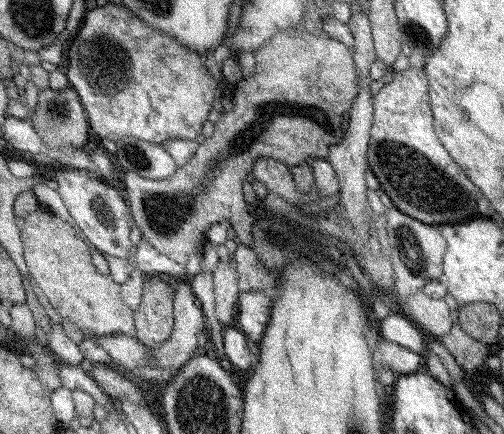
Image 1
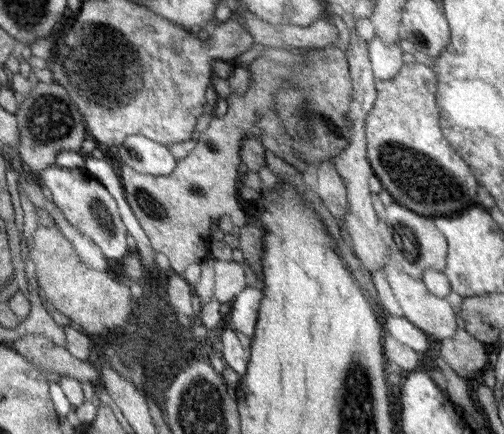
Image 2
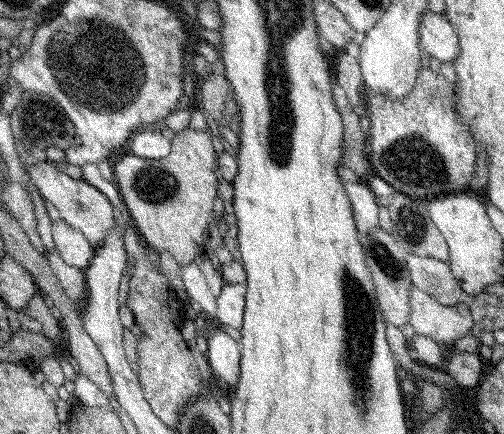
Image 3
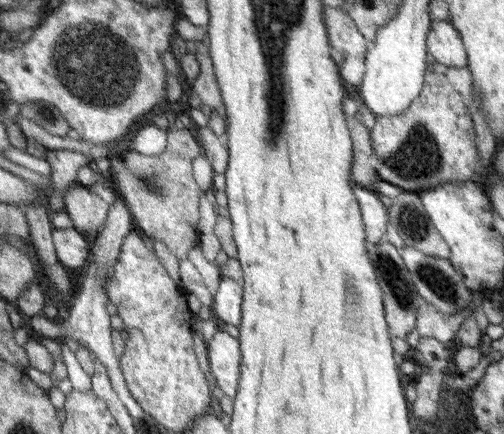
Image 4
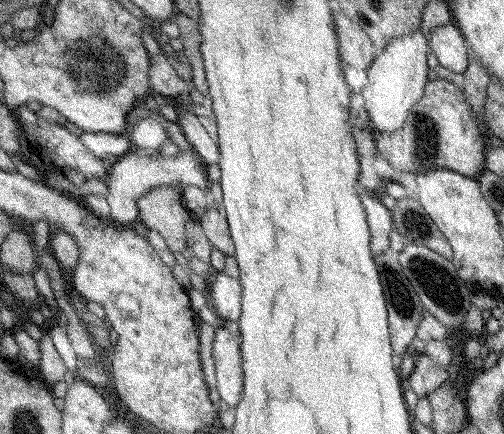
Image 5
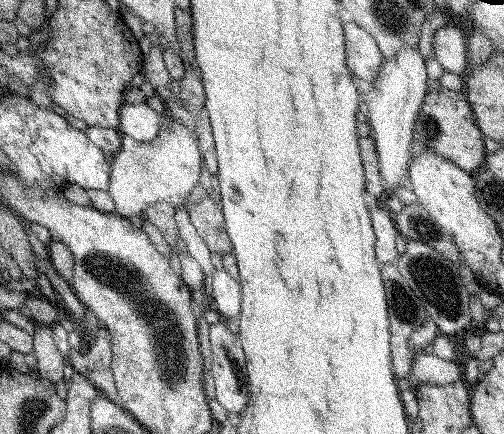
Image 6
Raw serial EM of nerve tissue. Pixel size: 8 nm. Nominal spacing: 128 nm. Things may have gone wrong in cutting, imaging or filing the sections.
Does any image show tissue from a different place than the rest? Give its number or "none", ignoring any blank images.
none

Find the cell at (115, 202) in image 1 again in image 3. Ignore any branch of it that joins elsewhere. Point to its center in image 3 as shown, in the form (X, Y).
(81, 205)

